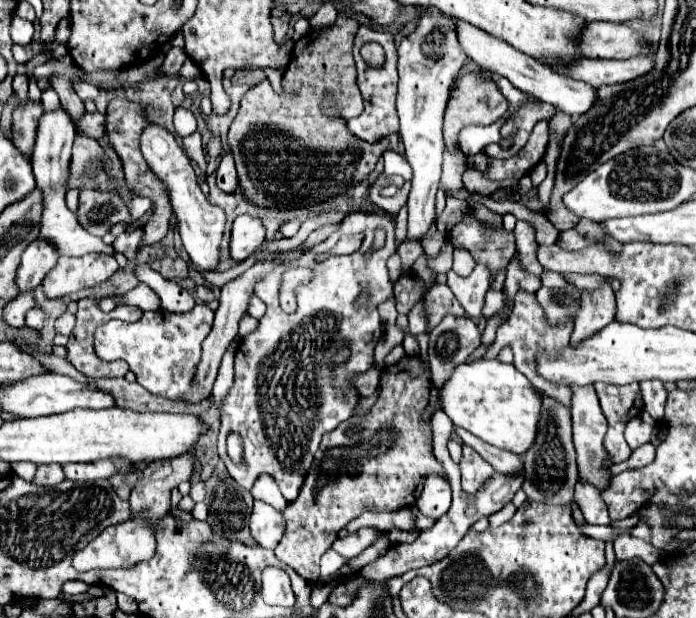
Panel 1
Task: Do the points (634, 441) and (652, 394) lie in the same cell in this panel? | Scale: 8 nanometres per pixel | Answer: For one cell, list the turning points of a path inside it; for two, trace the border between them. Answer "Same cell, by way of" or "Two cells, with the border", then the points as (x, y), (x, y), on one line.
Two cells, with the border (643, 413), (649, 416), (651, 420), (654, 420), (658, 425)

